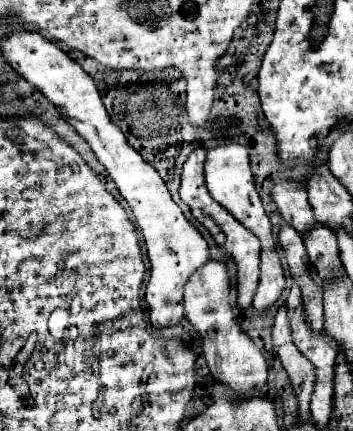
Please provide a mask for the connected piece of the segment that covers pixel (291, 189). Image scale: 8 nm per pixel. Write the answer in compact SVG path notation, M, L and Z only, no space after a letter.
M288 179L276 181L272 185L272 199L274 199L282 219L286 223L290 223L296 231L304 233L316 221L312 207L308 203L306 189L300 183L288 181Z

